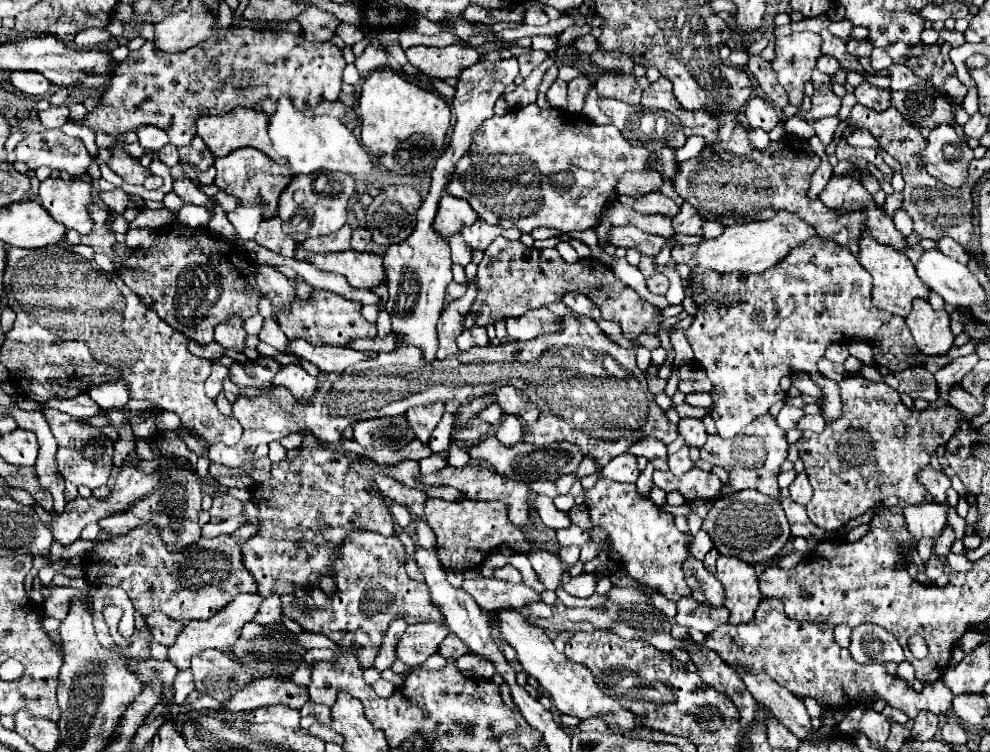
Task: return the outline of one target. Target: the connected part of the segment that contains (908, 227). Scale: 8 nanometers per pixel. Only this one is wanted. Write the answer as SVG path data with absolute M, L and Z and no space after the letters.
M898 209L892 221L894 221L896 229L898 229L904 237L908 237L908 235L912 233L912 219L906 215L906 211L904 211L904 209Z

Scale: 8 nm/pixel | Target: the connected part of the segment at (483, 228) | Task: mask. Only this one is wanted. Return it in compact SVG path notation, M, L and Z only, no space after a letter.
M476 221L474 225L470 227L464 226L460 234L463 236L467 245L474 250L485 251L490 243L498 236L502 235L509 240L519 240L522 236L521 231L518 229L512 229L512 231L506 231L498 225L488 225L485 222L480 223Z

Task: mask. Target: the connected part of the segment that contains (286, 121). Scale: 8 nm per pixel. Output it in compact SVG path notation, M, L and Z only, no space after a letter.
M288 95L278 97L276 113L270 115L268 135L272 139L274 149L286 159L290 159L290 167L294 175L328 169L328 171L348 173L352 177L362 177L374 169L372 157L366 153L366 149L358 143L358 139L352 135L352 131L346 125L342 125L336 117L328 117L328 115L306 117L294 107L292 97Z

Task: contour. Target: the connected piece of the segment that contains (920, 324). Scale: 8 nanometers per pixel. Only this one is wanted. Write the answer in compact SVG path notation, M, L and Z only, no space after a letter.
M916 299L912 311L906 317L906 323L912 331L916 347L924 355L948 353L954 343L950 331L950 317L946 311L934 311L926 299Z

